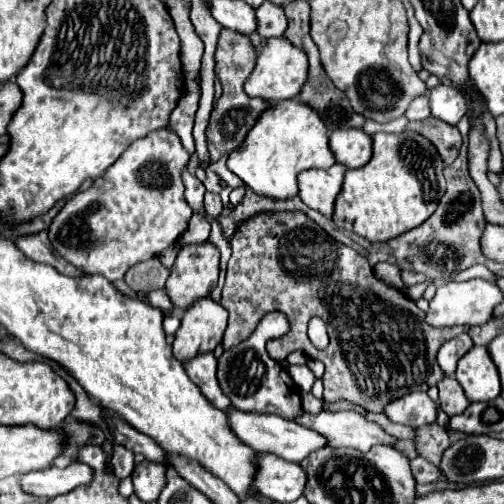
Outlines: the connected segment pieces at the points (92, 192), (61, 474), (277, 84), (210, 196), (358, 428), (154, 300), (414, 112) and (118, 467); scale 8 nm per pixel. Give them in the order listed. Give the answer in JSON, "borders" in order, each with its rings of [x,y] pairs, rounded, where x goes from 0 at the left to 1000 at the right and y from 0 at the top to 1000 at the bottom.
{"borders":[[[[333,256],[302,260],[302,268],[270,276],[270,284],[246,300],[210,347],[187,359],[183,375],[151,383],[107,431],[95,454],[107,494],[159,538],[175,546],[206,546],[214,558],[242,554],[262,526],[313,510],[329,490],[349,482],[381,431],[381,415],[365,395],[365,363],[357,351],[373,315],[377,304],[361,292],[353,268]]],[[[143,919],[131,931],[95,927],[83,935],[63,935],[40,946],[40,966],[48,978],[67,986],[115,986],[167,958],[183,954],[183,931],[167,919]]],[[[532,77],[516,93],[508,133],[484,165],[484,181],[492,192],[516,192],[532,204],[552,204],[560,196],[579,196],[595,185],[603,157],[611,149],[611,113],[595,97],[587,97],[571,77]]],[[[409,383],[405,391],[405,419],[413,431],[433,431],[440,423],[440,399],[429,383]]],[[[635,815],[627,823],[599,819],[583,835],[643,863],[647,883],[655,887],[702,887],[726,899],[738,883],[778,883],[786,875],[746,839],[722,831],[710,815]]],[[[325,573],[298,577],[290,589],[294,589],[294,601],[298,601],[302,609],[317,613],[321,621],[337,621],[337,617],[345,617],[345,605],[341,605],[341,597],[337,597],[337,589],[333,589],[333,581],[329,581]]],[[[845,188],[825,192],[825,196],[813,204],[813,212],[810,212],[810,220],[806,220],[802,228],[810,232],[810,240],[841,240],[841,236],[849,236],[849,232],[853,232],[849,192],[845,192]]],[[[226,883],[226,895],[222,895],[222,927],[226,927],[226,942],[234,950],[258,946],[262,935],[266,935],[266,899],[254,895],[242,883]]]]}

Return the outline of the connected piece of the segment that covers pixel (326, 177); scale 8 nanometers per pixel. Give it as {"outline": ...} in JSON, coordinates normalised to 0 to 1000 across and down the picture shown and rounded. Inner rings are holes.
{"outline":[[[667,323],[655,335],[611,335],[591,351],[595,395],[615,411],[655,431],[663,419],[663,395],[679,375],[687,331]]]}

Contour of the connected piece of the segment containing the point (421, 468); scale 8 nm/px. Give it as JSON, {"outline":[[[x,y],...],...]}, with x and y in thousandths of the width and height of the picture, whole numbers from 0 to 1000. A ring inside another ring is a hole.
{"outline":[[[825,907],[821,915],[813,915],[813,927],[817,927],[817,942],[825,958],[865,958],[873,950],[873,931],[849,919],[845,911]]]}

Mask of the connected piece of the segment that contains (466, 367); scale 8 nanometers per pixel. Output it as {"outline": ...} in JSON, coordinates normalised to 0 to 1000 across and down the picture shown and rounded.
{"outline":[[[937,688],[913,712],[905,752],[933,796],[976,796],[992,784],[992,748],[968,688]]]}

